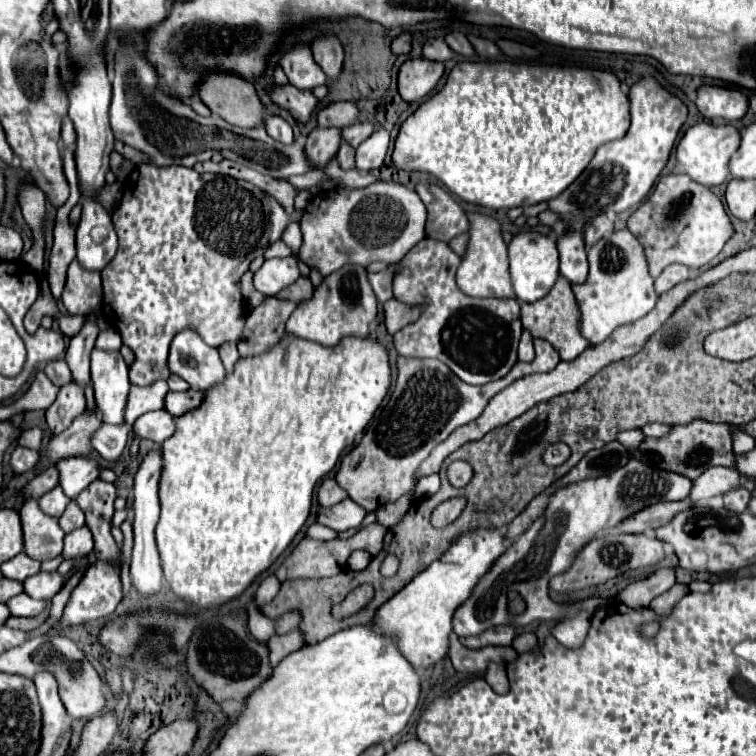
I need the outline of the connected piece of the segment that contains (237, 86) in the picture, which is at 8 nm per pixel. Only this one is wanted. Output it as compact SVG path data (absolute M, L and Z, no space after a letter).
M208 76L208 80L200 84L200 100L212 114L240 128L252 128L264 120L264 106L252 82L240 80L240 76Z

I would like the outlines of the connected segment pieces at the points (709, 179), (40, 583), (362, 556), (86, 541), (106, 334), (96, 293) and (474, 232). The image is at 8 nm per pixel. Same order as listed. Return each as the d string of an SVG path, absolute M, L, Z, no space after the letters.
M698 122L692 128L688 128L686 134L682 136L682 140L676 148L676 158L678 158L678 164L682 164L684 172L692 180L696 180L704 186L720 186L730 176L728 160L738 150L738 146L740 146L740 132L732 124L714 126L708 122Z
M38 572L36 576L22 582L24 592L36 600L48 600L56 592L60 592L64 578L58 572Z
M352 552L348 558L348 568L350 570L364 570L370 564L372 556L368 552Z
M88 526L76 528L72 532L68 532L64 536L64 550L62 550L62 558L64 560L74 560L74 558L82 558L86 554L90 554L94 548L94 540L92 540L92 532Z
M106 328L106 330L102 330L102 332L98 334L96 346L98 346L98 348L104 348L104 350L120 350L120 346L122 346L120 334L118 334L114 328Z
M72 260L68 268L68 280L62 292L62 304L70 314L84 314L84 310L94 310L102 302L102 286L100 286L100 274L98 272L86 272L86 268L80 268L78 260Z
M466 212L466 216L470 222L470 230L468 230L470 238L468 238L468 246L462 256L462 262L458 266L460 278L456 272L458 288L468 296L478 296L478 298L488 298L488 296L510 298L510 296L514 296L514 290L510 284L510 272L508 272L508 252L506 252L506 244L502 240L498 220L494 216L480 214L480 212Z

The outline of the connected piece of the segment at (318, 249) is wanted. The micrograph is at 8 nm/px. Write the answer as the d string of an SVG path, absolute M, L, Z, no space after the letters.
M376 182L360 190L326 190L318 192L304 208L300 220L304 242L298 254L308 266L318 268L322 276L336 272L344 264L368 266L376 260L394 264L426 236L424 224L426 208L420 196L402 184Z

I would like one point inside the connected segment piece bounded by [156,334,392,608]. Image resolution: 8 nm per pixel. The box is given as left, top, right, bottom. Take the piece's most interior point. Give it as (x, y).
(239, 471)

